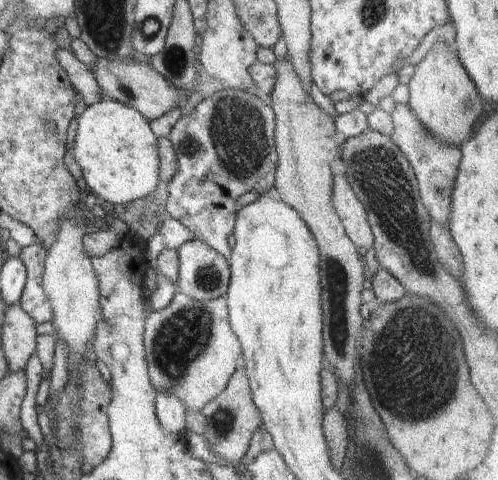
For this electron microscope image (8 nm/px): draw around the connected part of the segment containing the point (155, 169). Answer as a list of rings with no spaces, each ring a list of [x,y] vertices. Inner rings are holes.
[[[104,98],[78,117],[74,156],[80,165],[89,192],[112,204],[128,204],[148,196],[159,182],[158,137],[138,110]]]

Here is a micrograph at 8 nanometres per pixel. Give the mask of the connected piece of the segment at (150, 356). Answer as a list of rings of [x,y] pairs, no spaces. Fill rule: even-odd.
[[[176,291],[172,302],[147,315],[143,344],[150,382],[156,392],[170,392],[186,410],[197,410],[212,402],[228,386],[243,350],[232,332],[227,297],[197,301]]]

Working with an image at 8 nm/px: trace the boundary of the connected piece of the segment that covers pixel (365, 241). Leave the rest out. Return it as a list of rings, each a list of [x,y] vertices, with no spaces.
[[[346,174],[334,176],[332,206],[340,217],[352,244],[358,248],[373,248],[375,240],[368,224],[367,212],[356,198],[350,182],[346,180]]]

